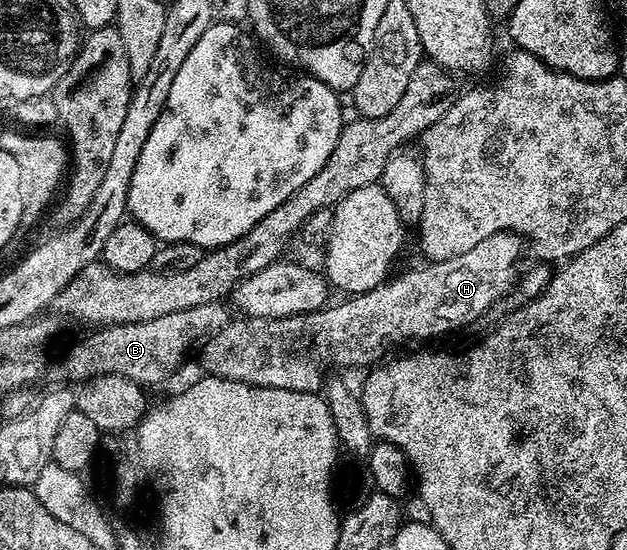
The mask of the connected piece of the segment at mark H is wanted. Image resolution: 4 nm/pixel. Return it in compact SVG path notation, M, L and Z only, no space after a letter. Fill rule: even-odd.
M498 232L485 238L485 242L477 242L473 250L465 250L465 254L457 258L424 263L424 268L411 268L408 272L401 273L396 280L388 279L373 290L343 298L340 304L332 303L320 311L309 312L306 316L285 316L272 320L260 316L232 319L222 330L202 341L198 349L199 364L208 376L220 376L258 388L318 393L319 383L323 380L323 372L319 368L366 369L368 366L378 365L390 348L395 348L406 340L431 340L434 336L455 332L458 328L481 319L494 306L495 300L514 289L521 272L519 259L523 256L523 248L525 252L522 236L515 232Z

